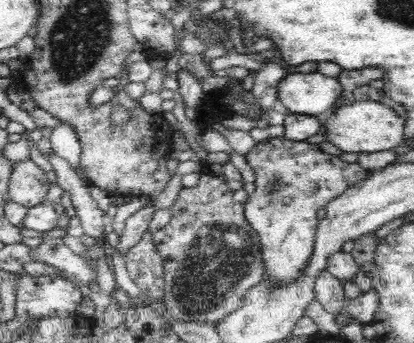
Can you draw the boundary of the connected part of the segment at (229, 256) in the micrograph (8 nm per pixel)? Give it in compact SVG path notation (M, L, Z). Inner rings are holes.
M205 164L198 171L198 183L194 187L183 187L174 203L167 208L170 221L166 228L152 236L159 255L165 262L165 305L167 315L178 321L192 321L214 325L239 306L248 289L265 277L264 262L259 236L248 224L244 205L234 201L234 190L226 184L226 176L216 175Z

